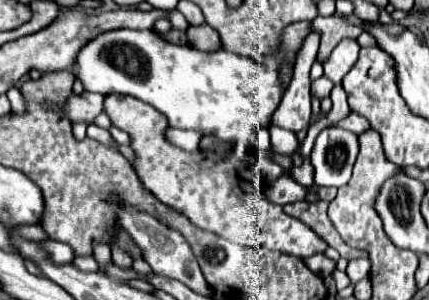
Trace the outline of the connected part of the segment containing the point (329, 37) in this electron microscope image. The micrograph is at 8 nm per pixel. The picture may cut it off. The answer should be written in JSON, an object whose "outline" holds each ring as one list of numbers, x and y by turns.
{"outline":[[317,16,313,20,313,28,321,32,321,44,319,44,319,50,317,50,317,62,325,62,325,60,331,54,337,40,341,38,357,38,359,36,359,28,353,26,353,24,347,24,343,20,337,20,335,16,333,18,323,18,323,16]]}

